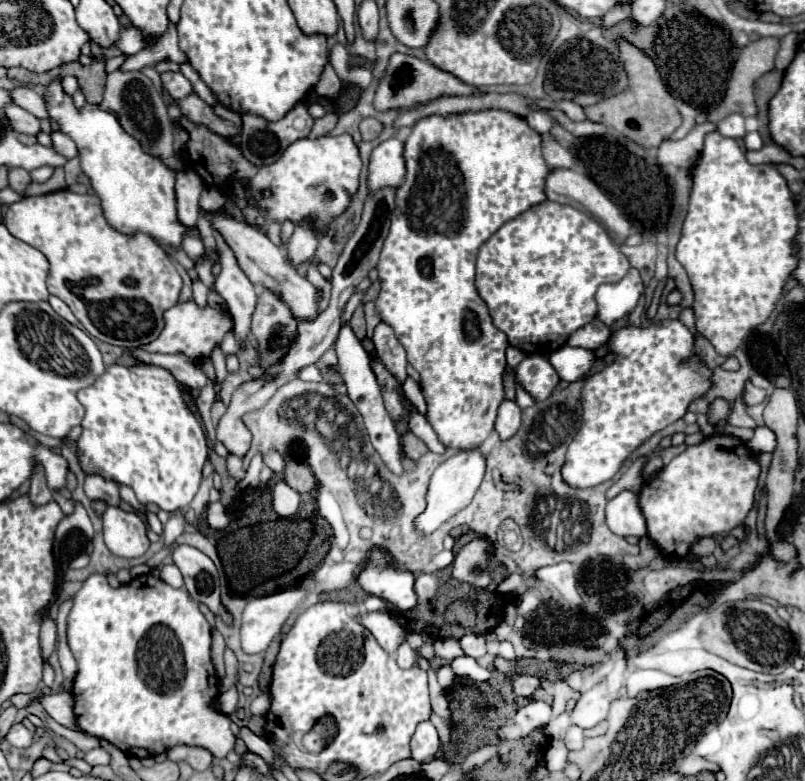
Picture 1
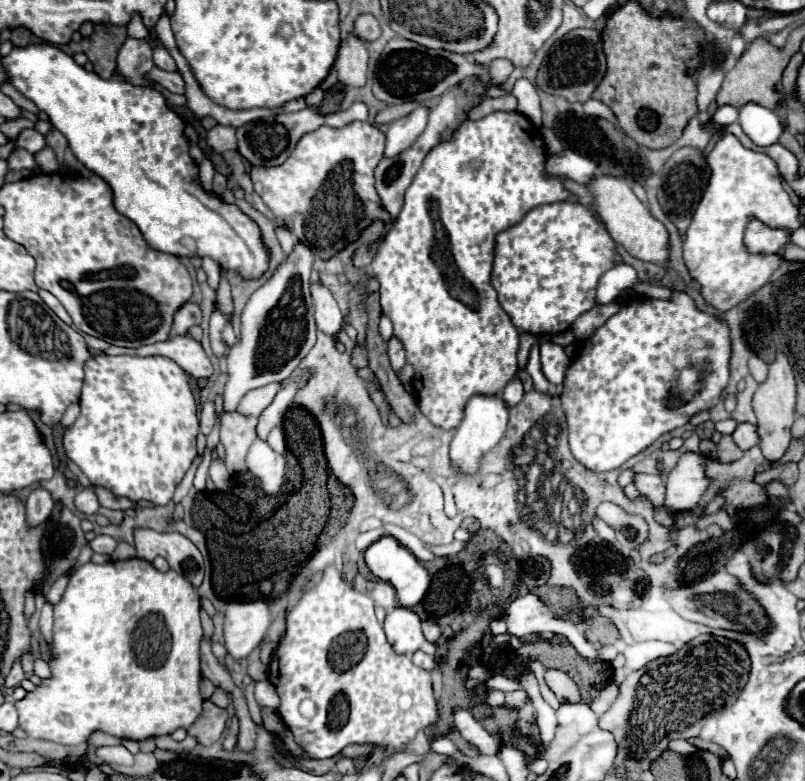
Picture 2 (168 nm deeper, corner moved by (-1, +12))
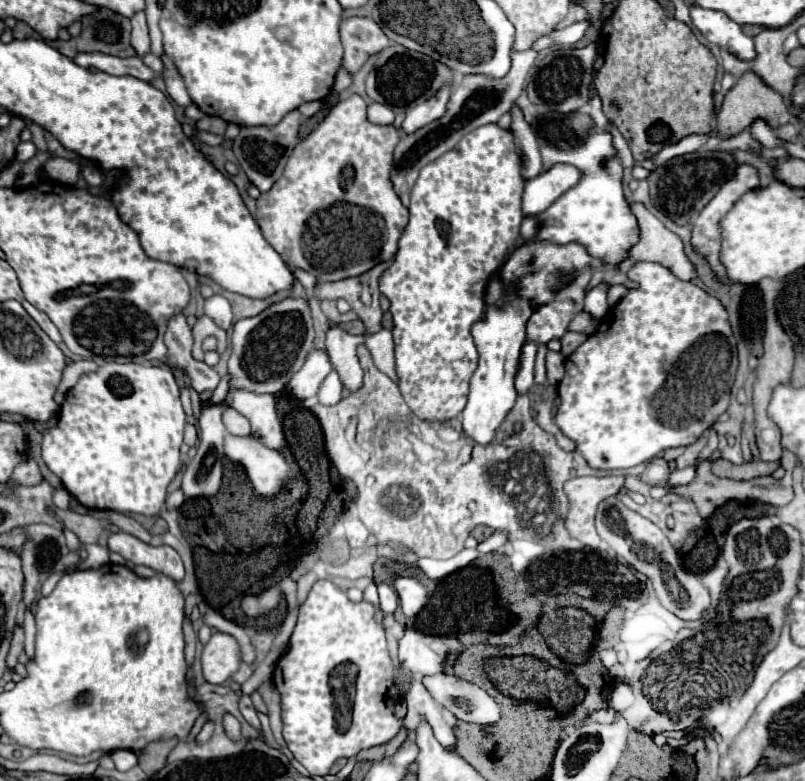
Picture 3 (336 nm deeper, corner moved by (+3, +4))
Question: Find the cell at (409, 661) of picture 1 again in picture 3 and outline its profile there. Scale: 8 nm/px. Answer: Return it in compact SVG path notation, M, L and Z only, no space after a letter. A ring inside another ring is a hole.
M436 674L424 678L424 686L436 704L450 710L458 720L478 726L494 726L500 722L498 702L486 690L468 680Z

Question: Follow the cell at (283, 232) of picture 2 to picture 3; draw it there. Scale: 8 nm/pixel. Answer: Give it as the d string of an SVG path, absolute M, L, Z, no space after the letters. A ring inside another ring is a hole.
M294 270L294 274L296 274L296 280L298 280L308 292L312 292L312 290L316 288L316 284L318 284L316 278L314 278L312 274L308 274L306 270Z

